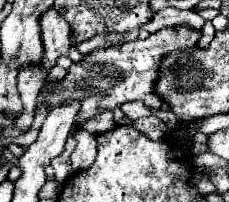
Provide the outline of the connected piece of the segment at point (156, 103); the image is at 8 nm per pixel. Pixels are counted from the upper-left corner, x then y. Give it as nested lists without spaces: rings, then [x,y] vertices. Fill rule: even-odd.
[[[175,25],[175,27],[163,27],[161,31],[149,35],[145,41],[137,39],[107,49],[95,49],[81,63],[75,63],[63,81],[51,85],[49,89],[43,89],[39,99],[47,97],[49,109],[69,99],[81,99],[81,111],[77,115],[77,121],[81,123],[87,121],[87,117],[91,119],[95,113],[99,113],[99,109],[115,109],[121,103],[137,99],[151,109],[161,109],[163,101],[155,93],[161,59],[173,51],[193,49],[199,43],[199,39],[201,39],[201,29],[193,29],[189,25]]]

